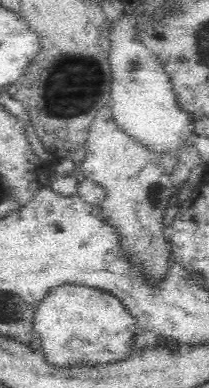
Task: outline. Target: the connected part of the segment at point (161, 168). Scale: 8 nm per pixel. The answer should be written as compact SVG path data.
M103 108L97 118L93 120L84 147L84 159L80 161L79 169L86 179L96 182L104 190L104 198L100 202L102 221L107 223L119 239L120 256L126 260L130 268L134 268L142 280L157 288L161 282L167 280L169 274L169 260L172 246L169 242L169 226L165 224L165 212L169 208L169 198L173 196L171 175L175 172L177 156L171 154L153 154L147 152L140 144L136 144L131 137L121 132L114 120L111 120L111 110Z

